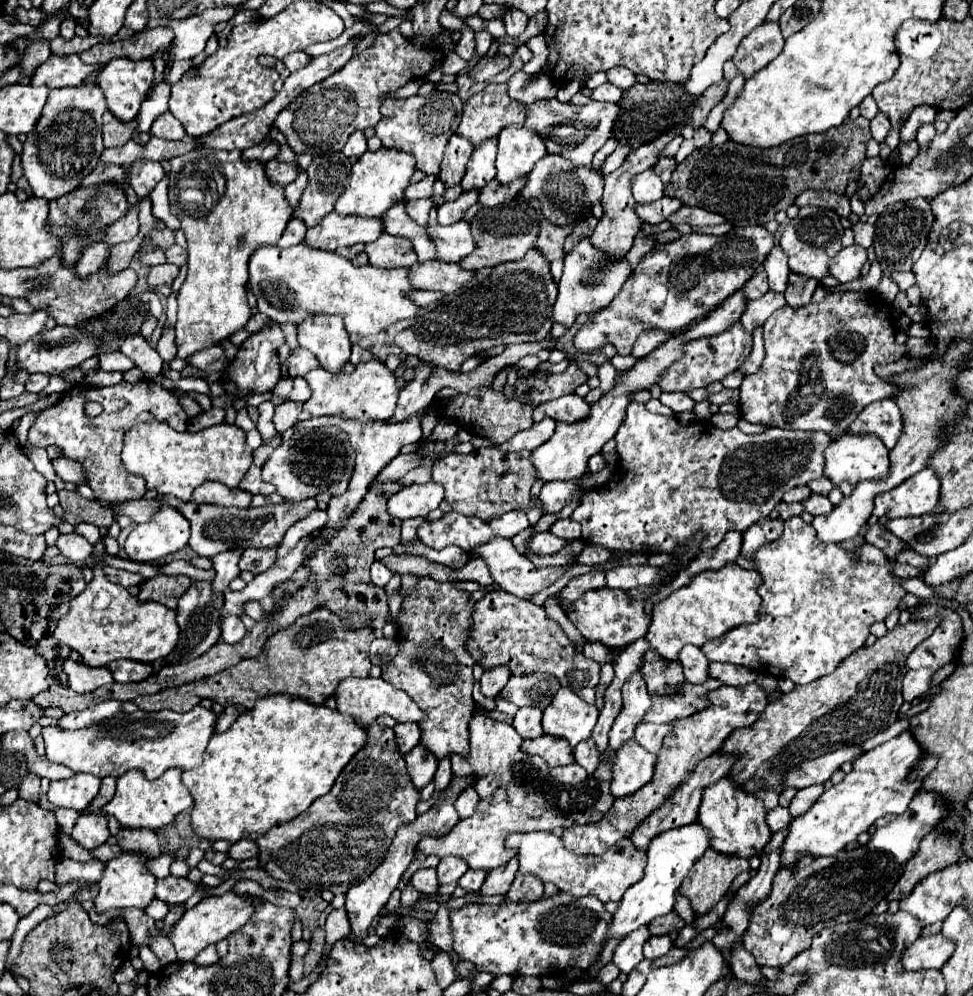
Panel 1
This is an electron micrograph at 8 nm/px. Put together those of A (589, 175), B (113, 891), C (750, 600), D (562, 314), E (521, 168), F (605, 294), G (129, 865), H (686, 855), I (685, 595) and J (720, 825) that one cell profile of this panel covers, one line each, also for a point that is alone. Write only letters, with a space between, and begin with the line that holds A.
A
B G
C I
D F
E
H
J

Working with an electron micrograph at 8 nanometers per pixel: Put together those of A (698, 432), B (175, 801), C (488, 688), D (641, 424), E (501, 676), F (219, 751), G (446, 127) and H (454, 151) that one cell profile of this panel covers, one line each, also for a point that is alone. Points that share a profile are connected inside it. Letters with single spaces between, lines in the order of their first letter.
A D
B
C E
F
G
H

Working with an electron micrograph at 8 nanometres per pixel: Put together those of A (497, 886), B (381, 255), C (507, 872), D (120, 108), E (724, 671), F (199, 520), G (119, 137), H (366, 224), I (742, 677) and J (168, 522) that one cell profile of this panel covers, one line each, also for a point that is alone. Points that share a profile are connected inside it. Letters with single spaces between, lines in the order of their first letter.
A C
B
D
E I
F
G
H
J

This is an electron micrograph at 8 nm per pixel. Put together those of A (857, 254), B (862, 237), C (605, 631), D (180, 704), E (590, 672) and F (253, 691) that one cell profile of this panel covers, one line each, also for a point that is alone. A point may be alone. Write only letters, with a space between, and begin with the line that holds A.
A
B
C
D F
E

